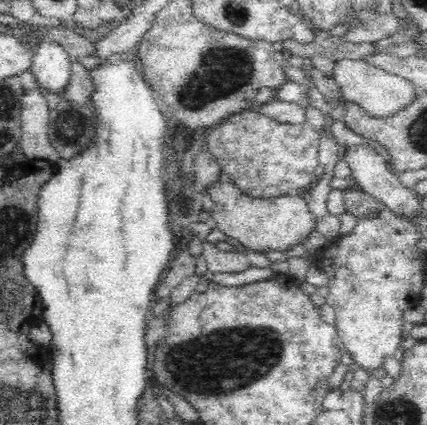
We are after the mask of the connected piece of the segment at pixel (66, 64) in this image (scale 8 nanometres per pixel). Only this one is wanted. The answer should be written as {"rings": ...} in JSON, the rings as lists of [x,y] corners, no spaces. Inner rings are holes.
{"rings":[[[41,41],[31,52],[30,70],[36,77],[38,87],[44,93],[59,95],[69,83],[73,59],[57,42]]]}

